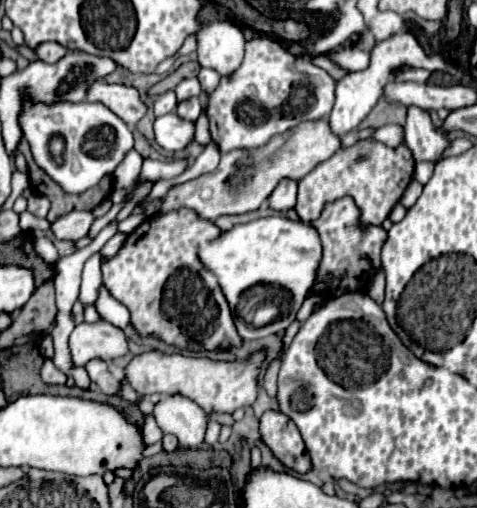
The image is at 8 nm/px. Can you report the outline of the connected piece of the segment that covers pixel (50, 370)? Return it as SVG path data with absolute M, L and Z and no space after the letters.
M46 360L46 362L44 362L44 366L42 366L42 380L44 380L46 384L66 384L64 372L58 370L52 360Z

